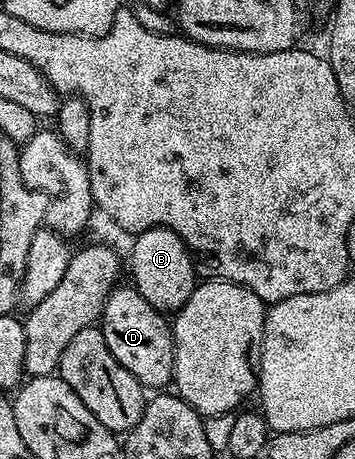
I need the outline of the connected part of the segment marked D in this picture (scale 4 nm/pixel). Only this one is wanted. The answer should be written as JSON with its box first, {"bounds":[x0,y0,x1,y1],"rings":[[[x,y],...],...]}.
{"bounds":[98,285,174,387],"rings":[[[117,285],[116,289],[111,290],[98,319],[98,325],[106,340],[106,348],[110,348],[114,360],[118,360],[118,364],[122,364],[122,368],[126,368],[130,376],[137,378],[141,386],[167,387],[164,385],[172,382],[174,368],[172,328],[169,319],[164,319],[167,317],[161,311],[154,309],[137,292],[135,285],[124,285]]]}

